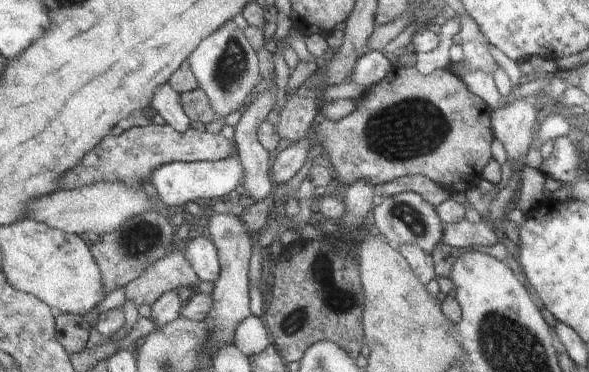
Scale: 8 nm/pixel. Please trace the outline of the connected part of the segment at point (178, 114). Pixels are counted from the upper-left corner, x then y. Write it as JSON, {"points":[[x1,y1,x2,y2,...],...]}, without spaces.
{"points":[[170,83,157,88,152,106,166,123,181,133,185,133,190,128,191,120,182,106,180,93,177,93]]}

